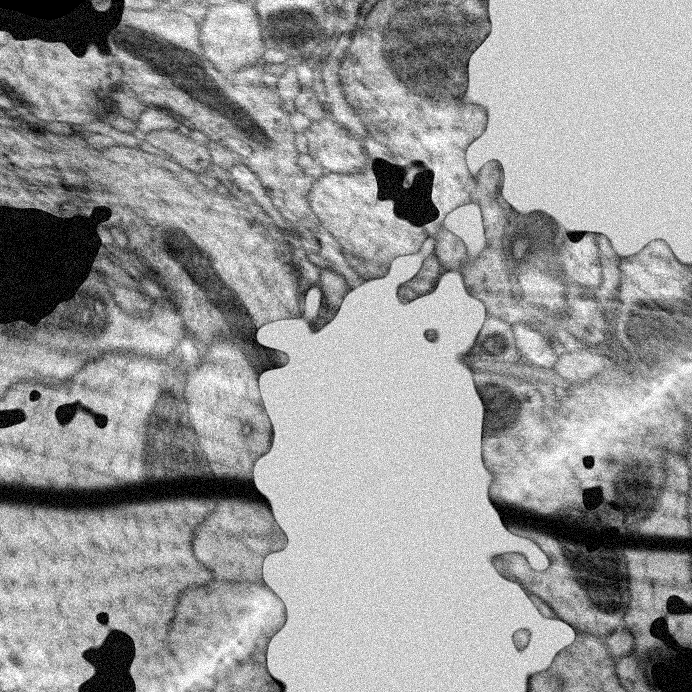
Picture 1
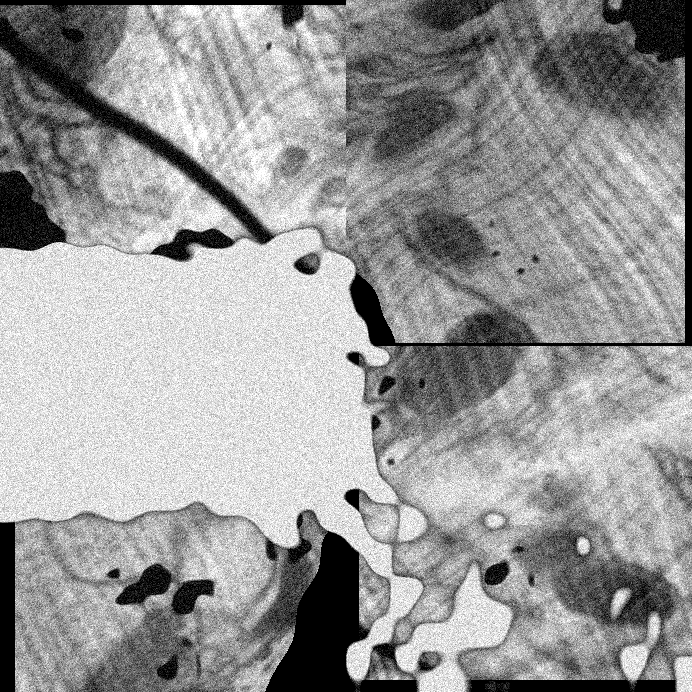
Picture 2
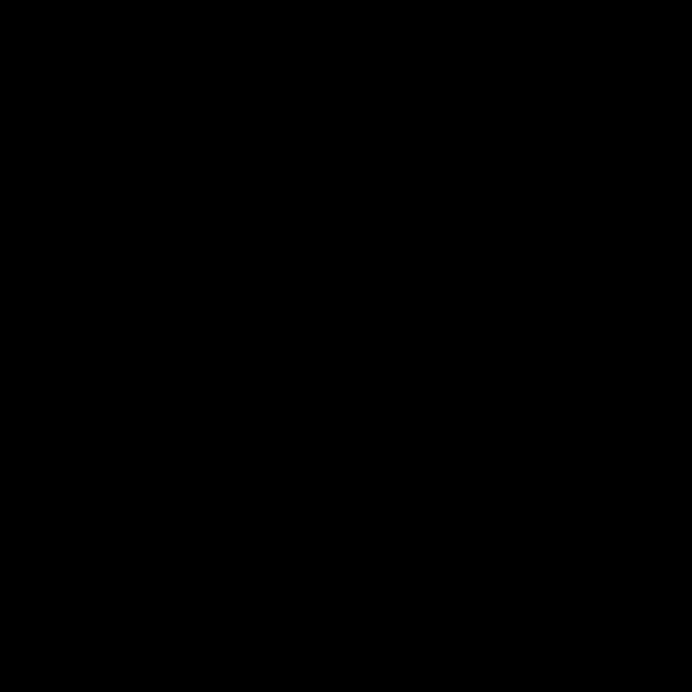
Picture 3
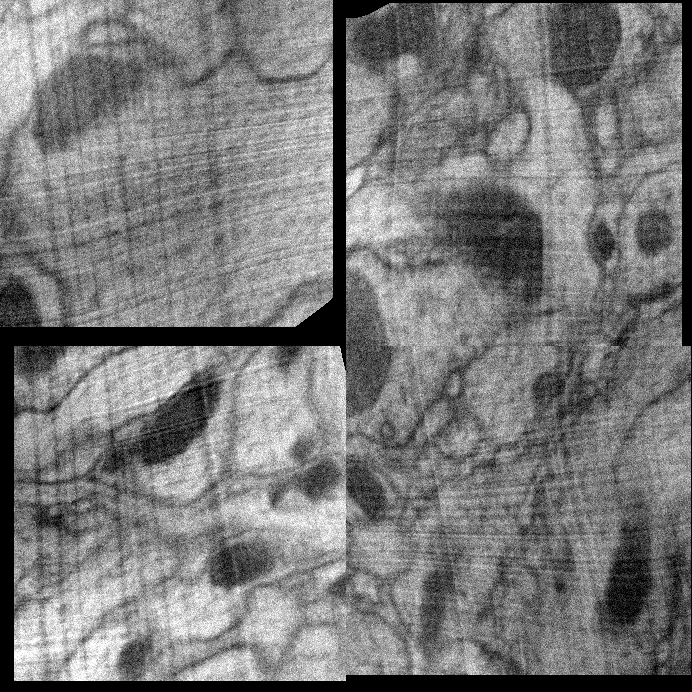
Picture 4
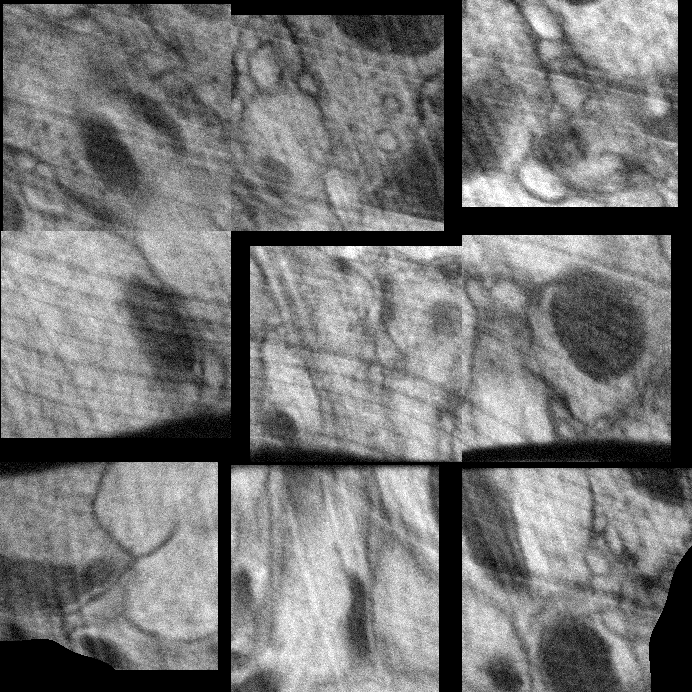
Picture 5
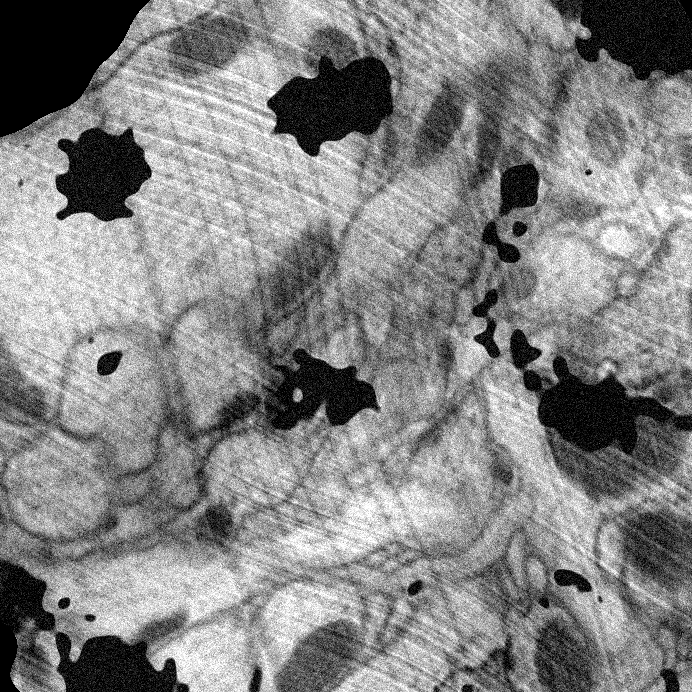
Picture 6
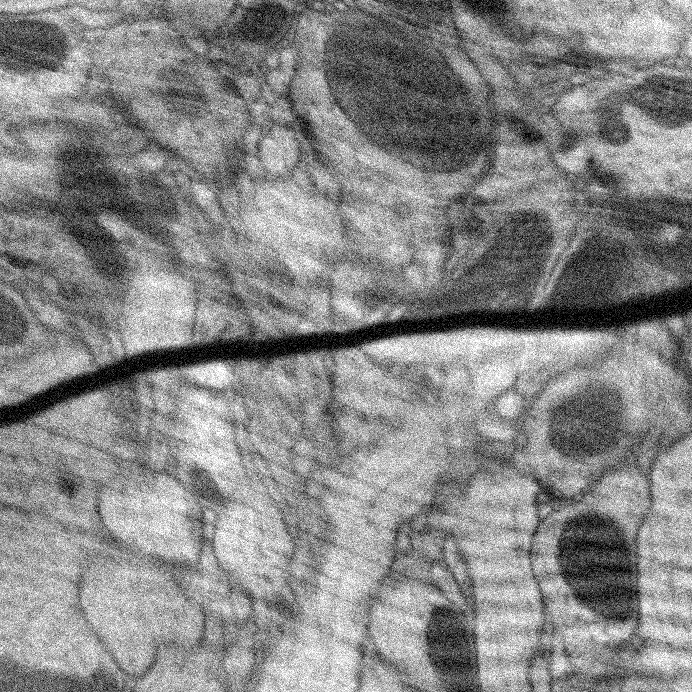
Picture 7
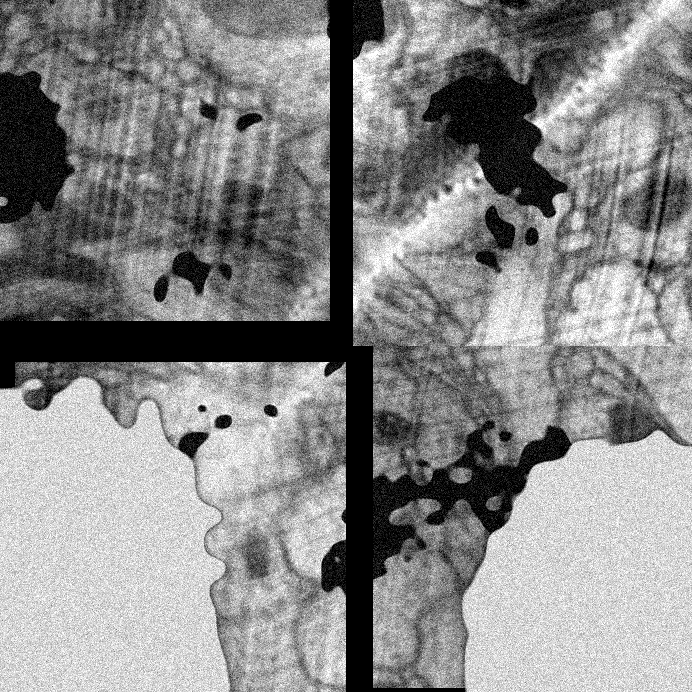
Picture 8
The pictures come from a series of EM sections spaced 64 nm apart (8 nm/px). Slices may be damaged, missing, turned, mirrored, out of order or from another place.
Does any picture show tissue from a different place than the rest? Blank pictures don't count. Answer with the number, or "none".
none

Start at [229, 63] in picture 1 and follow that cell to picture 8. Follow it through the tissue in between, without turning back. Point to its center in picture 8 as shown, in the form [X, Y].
[78, 6]

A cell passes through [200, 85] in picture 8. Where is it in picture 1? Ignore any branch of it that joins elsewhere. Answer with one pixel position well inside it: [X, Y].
[337, 148]

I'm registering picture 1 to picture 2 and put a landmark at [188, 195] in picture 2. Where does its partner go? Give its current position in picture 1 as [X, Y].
[373, 270]

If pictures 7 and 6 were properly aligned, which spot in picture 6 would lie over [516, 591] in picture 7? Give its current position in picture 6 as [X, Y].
[412, 684]

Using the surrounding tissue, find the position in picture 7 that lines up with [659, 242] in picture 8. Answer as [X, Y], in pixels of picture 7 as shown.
[564, 470]

